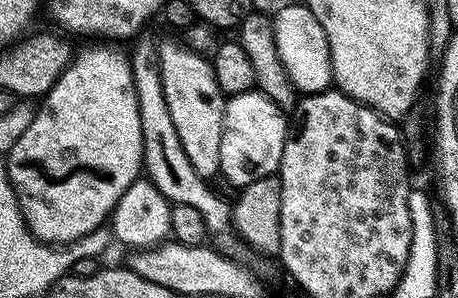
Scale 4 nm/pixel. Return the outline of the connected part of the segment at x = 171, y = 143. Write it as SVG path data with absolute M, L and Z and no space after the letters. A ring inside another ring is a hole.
M147 35L140 36L134 42L135 50L130 50L131 74L137 91L137 103L141 111L141 135L143 136L143 169L146 176L165 195L171 205L185 203L205 215L205 227L212 238L223 237L232 232L231 205L223 197L218 197L210 189L208 178L197 175L193 171L193 163L189 163L189 155L181 147L181 139L177 139L177 129L173 127L173 119L169 116L169 105L165 103L165 91L161 87L159 74L159 51L156 42L151 42Z

